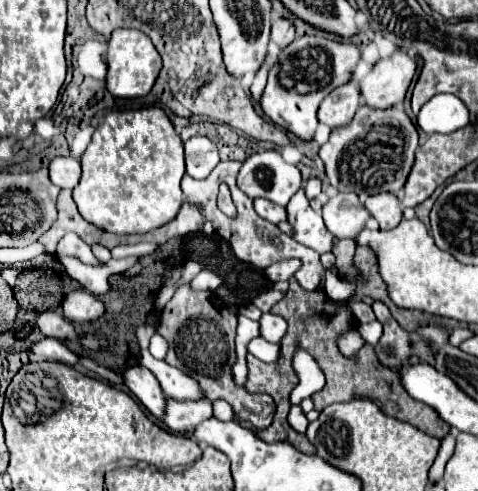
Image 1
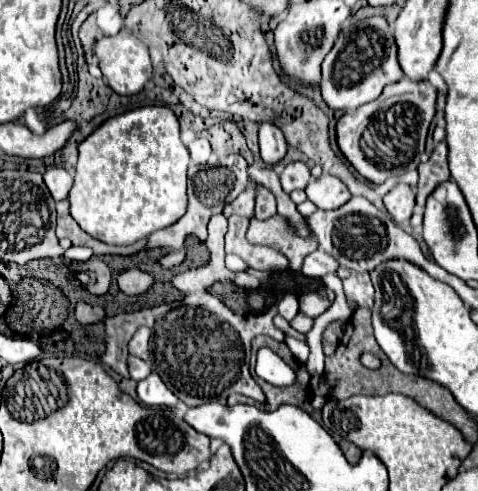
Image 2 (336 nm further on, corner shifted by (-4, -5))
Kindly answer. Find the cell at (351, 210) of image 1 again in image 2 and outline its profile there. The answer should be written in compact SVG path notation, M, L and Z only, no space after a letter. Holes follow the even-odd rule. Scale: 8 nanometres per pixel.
M323 174L319 180L311 180L305 192L307 192L307 198L321 210L341 208L351 198L347 186L343 186L339 178L327 176L327 174Z

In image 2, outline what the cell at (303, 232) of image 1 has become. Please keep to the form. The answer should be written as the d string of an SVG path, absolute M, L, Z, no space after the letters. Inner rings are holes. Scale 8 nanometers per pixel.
M293 162L293 164L287 164L281 170L279 178L281 178L283 190L289 194L293 190L305 190L309 180L311 180L311 174L309 174L309 168L303 162Z

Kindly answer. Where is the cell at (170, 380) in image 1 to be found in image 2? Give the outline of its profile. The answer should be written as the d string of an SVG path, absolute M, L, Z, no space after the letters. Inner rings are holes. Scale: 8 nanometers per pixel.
M129 356L129 374L133 380L143 380L145 376L149 376L153 372L151 364L137 358L137 356Z

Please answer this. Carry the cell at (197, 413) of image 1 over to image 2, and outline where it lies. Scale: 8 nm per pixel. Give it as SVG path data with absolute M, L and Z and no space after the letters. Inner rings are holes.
M155 372L137 384L137 396L145 406L173 408L179 404L179 398L163 384L163 380Z

